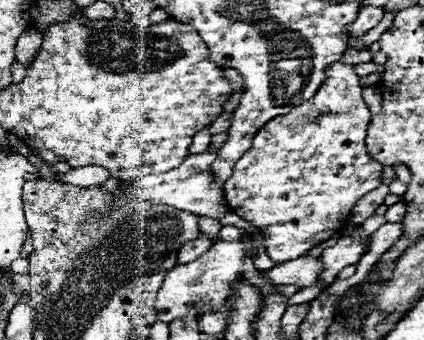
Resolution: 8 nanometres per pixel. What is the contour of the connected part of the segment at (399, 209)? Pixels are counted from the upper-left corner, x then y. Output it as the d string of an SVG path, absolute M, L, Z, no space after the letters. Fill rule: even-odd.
M398 202L398 204L394 204L394 206L388 208L386 220L388 222L402 222L404 220L404 214L406 214L406 204L404 202Z

